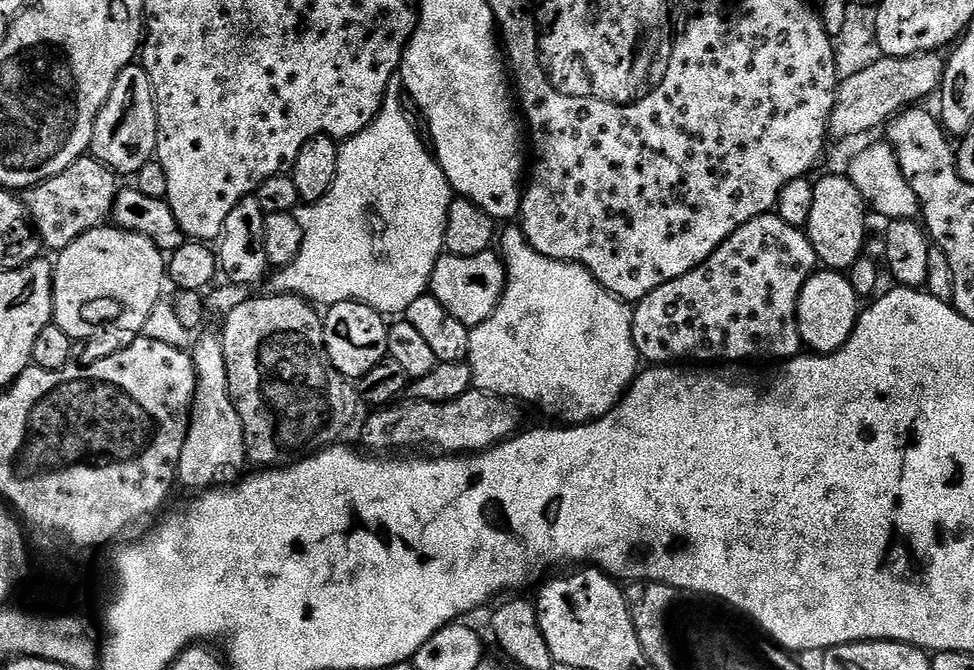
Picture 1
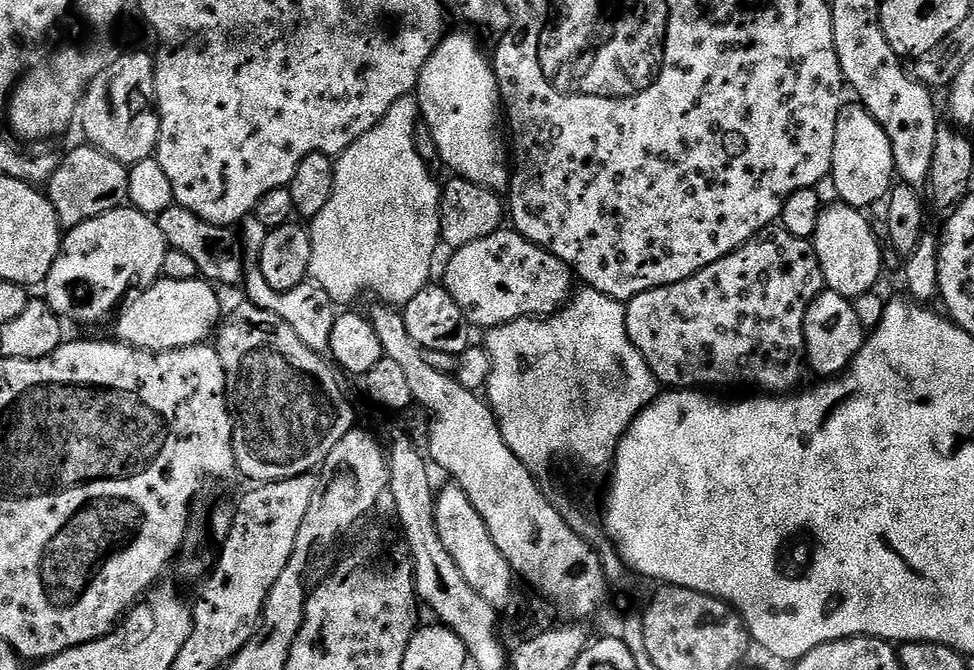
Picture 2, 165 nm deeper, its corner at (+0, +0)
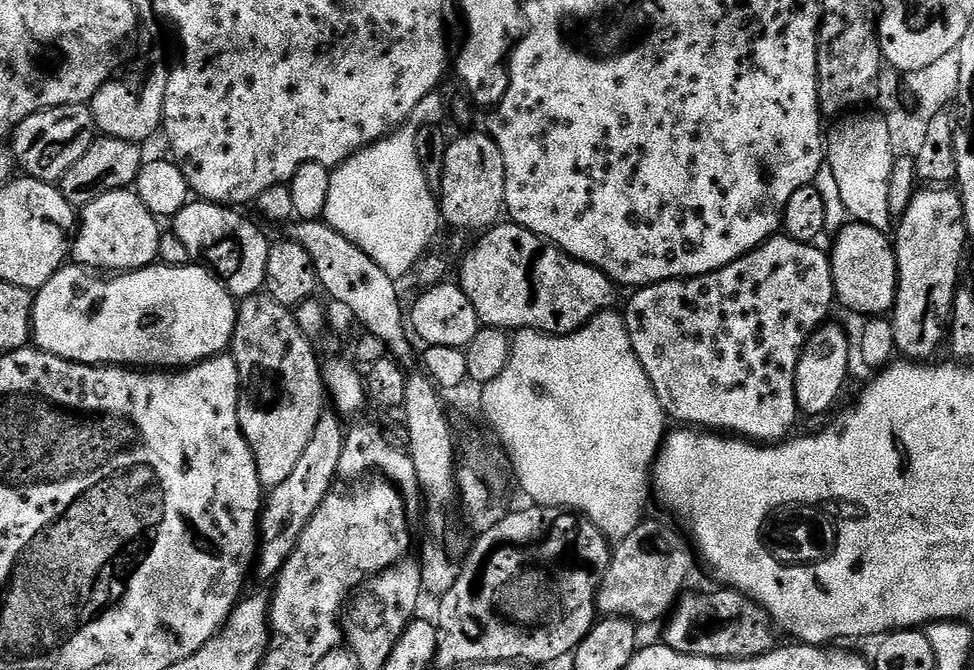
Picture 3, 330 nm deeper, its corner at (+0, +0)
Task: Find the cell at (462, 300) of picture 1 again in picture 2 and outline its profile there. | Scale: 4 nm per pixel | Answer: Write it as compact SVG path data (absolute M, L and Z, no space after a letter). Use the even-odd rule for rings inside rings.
M501 230L486 238L478 238L478 242L470 242L470 246L457 248L451 255L444 268L442 283L450 298L458 302L458 310L466 314L466 318L476 330L496 328L499 324L509 324L512 320L553 316L568 303L574 292L572 269L557 256L530 242L515 230Z

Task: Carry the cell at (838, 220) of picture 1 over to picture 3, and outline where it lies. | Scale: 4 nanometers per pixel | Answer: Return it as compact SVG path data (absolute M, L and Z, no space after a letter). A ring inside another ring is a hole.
M848 222L837 233L836 240L830 247L832 262L832 281L836 287L836 300L844 303L852 312L861 312L864 318L883 317L891 313L892 303L896 300L896 249L893 241L888 240L883 231L871 228L870 225Z

